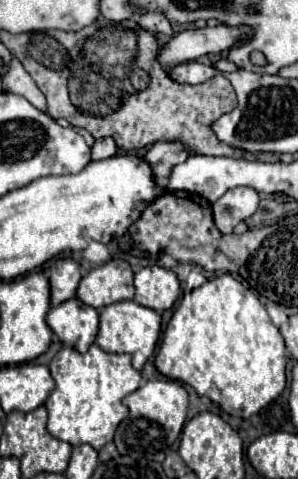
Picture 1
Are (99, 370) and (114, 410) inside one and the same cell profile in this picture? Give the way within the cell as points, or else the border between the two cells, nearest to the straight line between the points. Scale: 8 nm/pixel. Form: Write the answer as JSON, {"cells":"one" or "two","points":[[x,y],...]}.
{"cells":"one","points":[[105,381],[106,407]]}

